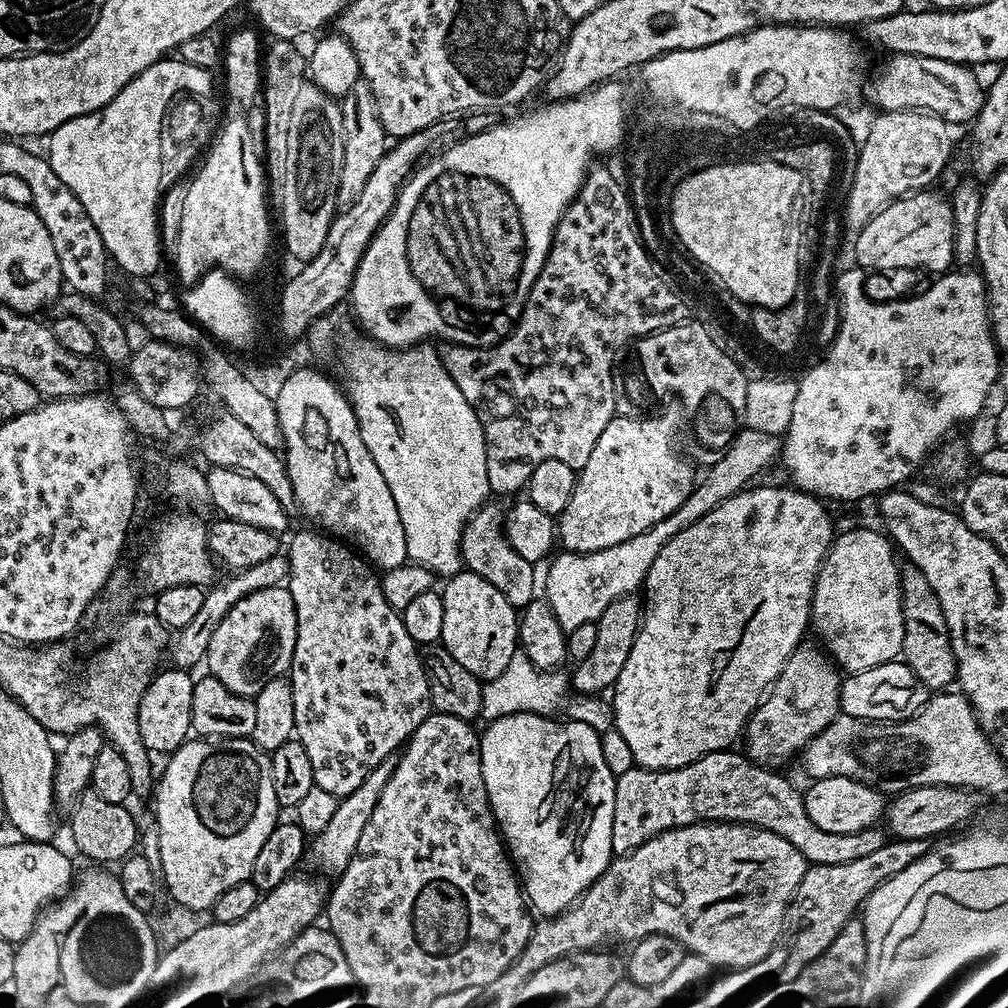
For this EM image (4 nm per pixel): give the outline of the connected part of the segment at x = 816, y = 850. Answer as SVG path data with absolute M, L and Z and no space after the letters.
M736 750L711 752L681 768L653 770L634 766L616 778L612 851L616 854L632 852L666 830L701 822L739 822L764 828L779 839L788 840L790 846L801 852L809 865L854 862L854 858L863 858L886 843L885 829L880 826L873 826L854 834L826 834L826 830L818 830L818 826L810 822L810 814L806 814L801 789L799 787L796 789L786 777L779 776L776 772L779 771L763 764L755 764L747 755L740 753L739 756Z

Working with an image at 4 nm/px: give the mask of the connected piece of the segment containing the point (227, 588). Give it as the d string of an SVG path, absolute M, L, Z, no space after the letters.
M278 554L274 558L266 558L266 562L258 562L258 566L241 568L229 576L232 576L229 580L224 580L221 584L213 583L205 591L202 610L198 610L197 616L185 628L179 629L175 633L170 644L171 663L175 667L192 670L195 669L194 666L199 660L201 663L207 657L210 638L214 634L214 630L218 630L218 622L222 622L222 618L226 618L226 614L238 601L260 589L281 587L288 578L288 558L287 555Z

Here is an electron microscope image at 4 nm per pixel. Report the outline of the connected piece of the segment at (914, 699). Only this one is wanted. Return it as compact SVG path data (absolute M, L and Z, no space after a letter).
M897 658L870 670L845 675L840 682L840 710L845 716L894 722L914 715L928 701L929 695L930 689L916 677L914 670Z

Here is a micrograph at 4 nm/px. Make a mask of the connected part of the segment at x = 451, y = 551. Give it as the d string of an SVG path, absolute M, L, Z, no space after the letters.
M344 332L340 336L340 364L344 367L342 388L352 403L352 409L360 427L362 442L366 442L366 450L370 450L370 458L374 458L374 466L378 466L378 470L382 470L382 478L386 478L386 486L390 486L390 494L394 494L394 506L398 506L398 518L402 518L402 530L406 534L408 560L413 564L420 564L422 567L428 568L440 578L457 576L462 570L460 539L464 528L468 525L468 519L477 510L484 507L490 496L486 478L486 442L484 441L482 422L478 422L478 414L474 414L470 402L466 402L466 398L462 398L462 390L458 390L454 378L450 378L450 374L446 370L443 355L439 351L435 352L431 348L433 346L431 343L421 342L411 348L385 348L383 344L378 344L371 338L357 336L352 332Z

